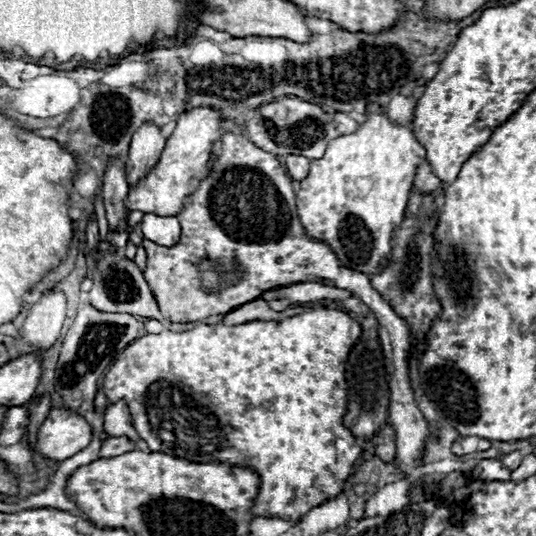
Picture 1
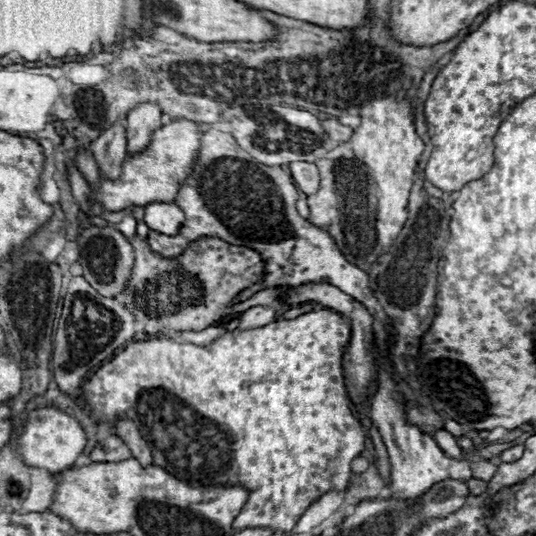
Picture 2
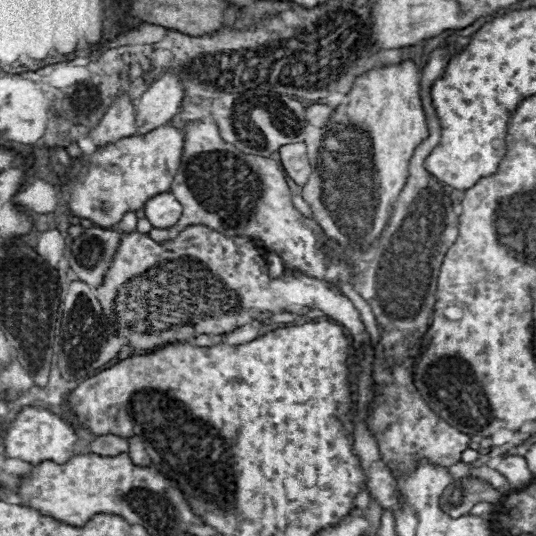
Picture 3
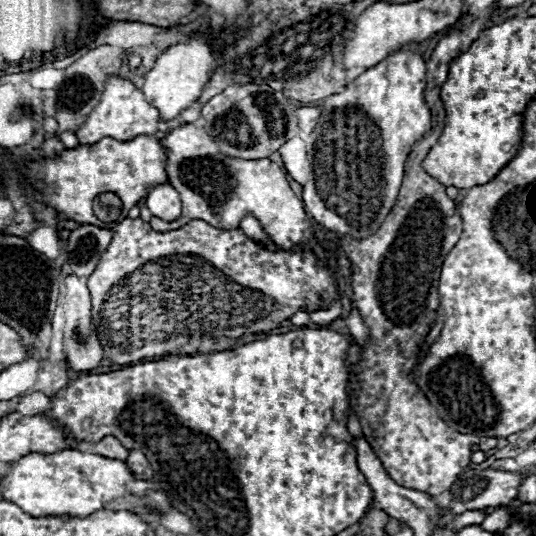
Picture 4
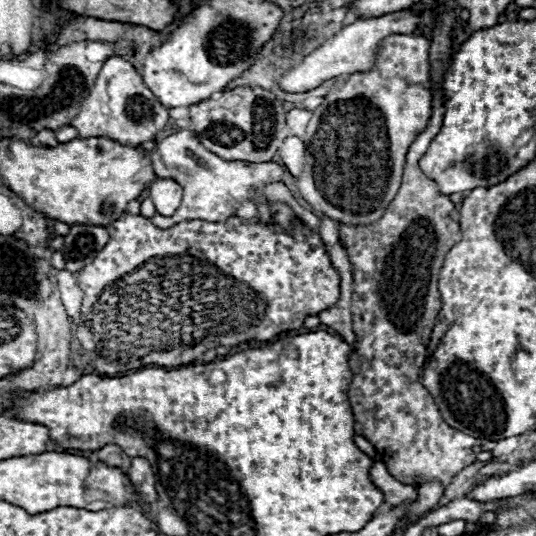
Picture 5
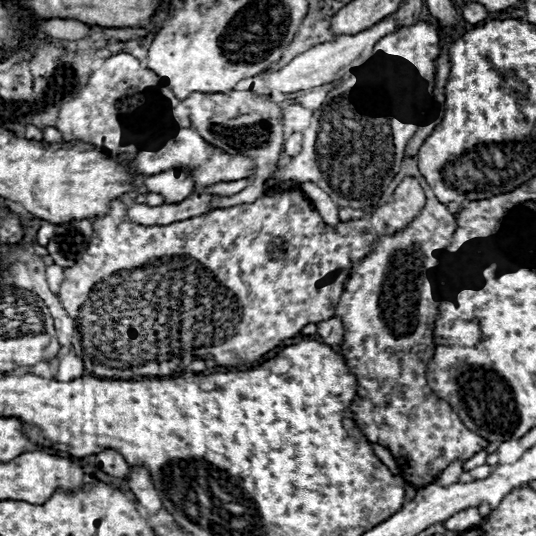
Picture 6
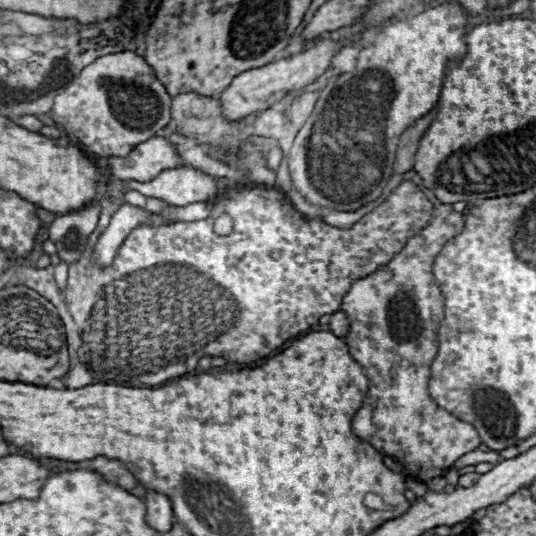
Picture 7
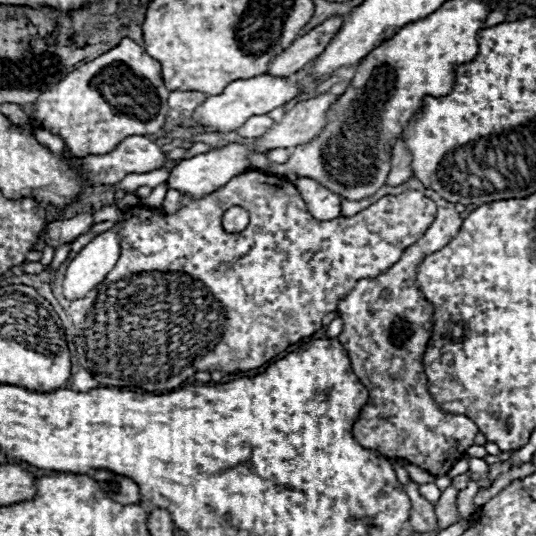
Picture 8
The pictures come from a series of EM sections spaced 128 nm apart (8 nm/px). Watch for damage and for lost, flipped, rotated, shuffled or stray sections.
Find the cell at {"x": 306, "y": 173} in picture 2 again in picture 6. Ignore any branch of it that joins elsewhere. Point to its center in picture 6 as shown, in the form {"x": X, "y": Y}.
{"x": 292, "y": 146}

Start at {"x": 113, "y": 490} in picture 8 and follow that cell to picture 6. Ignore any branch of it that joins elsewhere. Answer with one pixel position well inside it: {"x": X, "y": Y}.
{"x": 114, "y": 465}

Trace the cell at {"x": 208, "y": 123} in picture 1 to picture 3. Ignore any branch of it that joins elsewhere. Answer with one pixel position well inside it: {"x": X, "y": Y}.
{"x": 121, "y": 177}

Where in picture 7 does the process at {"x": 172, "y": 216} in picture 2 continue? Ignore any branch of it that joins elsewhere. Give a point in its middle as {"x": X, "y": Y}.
{"x": 177, "y": 188}

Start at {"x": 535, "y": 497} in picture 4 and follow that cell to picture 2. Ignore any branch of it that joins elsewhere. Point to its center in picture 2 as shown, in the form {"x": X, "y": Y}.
{"x": 514, "y": 454}

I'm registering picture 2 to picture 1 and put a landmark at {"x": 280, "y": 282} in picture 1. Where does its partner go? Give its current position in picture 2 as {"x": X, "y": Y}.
{"x": 282, "y": 281}

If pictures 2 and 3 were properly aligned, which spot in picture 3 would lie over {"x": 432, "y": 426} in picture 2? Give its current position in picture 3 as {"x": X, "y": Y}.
{"x": 429, "y": 434}

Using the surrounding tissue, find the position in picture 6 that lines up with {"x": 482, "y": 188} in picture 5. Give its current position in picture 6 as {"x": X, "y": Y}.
{"x": 476, "y": 195}

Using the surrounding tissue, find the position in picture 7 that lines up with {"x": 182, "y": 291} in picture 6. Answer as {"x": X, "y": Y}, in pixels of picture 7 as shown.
{"x": 186, "y": 287}

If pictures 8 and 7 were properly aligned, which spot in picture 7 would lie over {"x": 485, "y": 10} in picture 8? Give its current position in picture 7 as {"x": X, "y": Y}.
{"x": 481, "y": 13}

